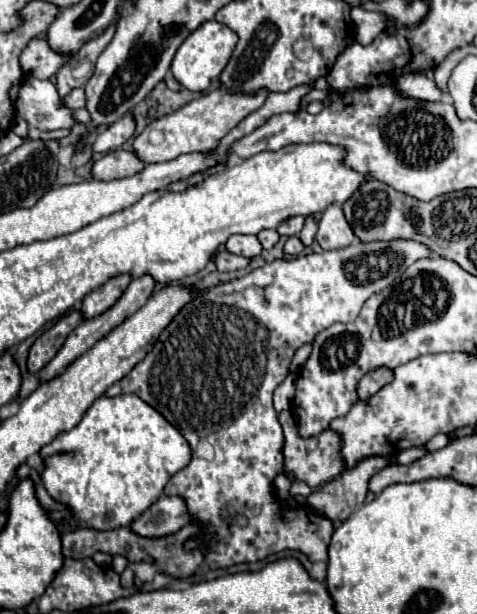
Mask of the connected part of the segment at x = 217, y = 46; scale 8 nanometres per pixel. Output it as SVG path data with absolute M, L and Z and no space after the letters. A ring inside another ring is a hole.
M207 21L201 27L197 27L177 49L173 63L171 63L171 71L175 75L175 79L189 91L205 91L211 81L215 77L221 75L221 71L225 69L233 49L237 45L237 35L223 23L217 21Z

